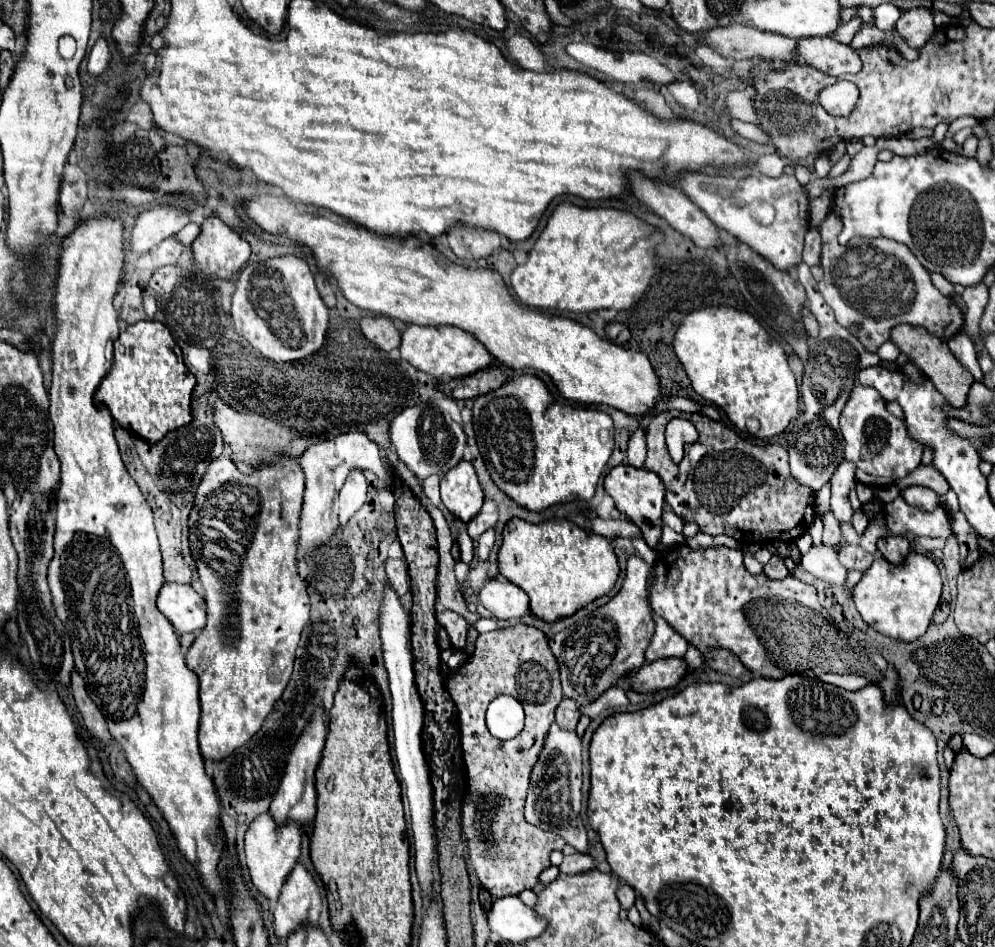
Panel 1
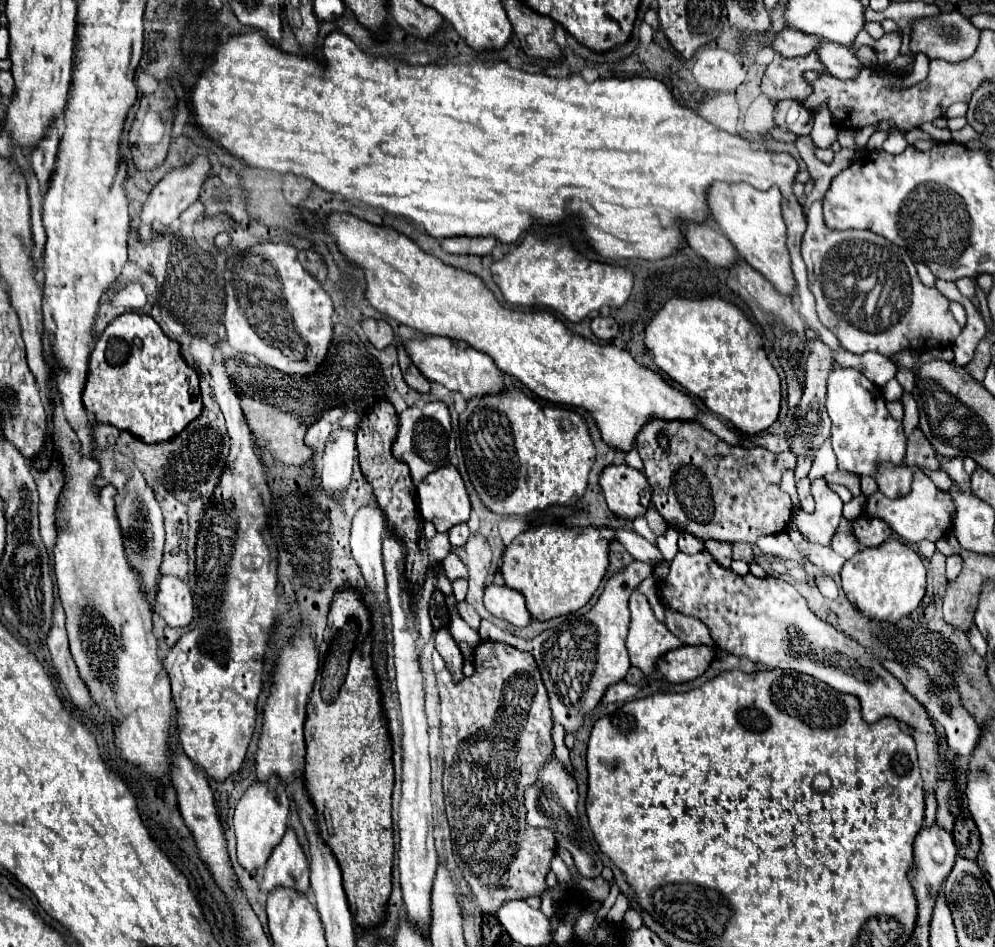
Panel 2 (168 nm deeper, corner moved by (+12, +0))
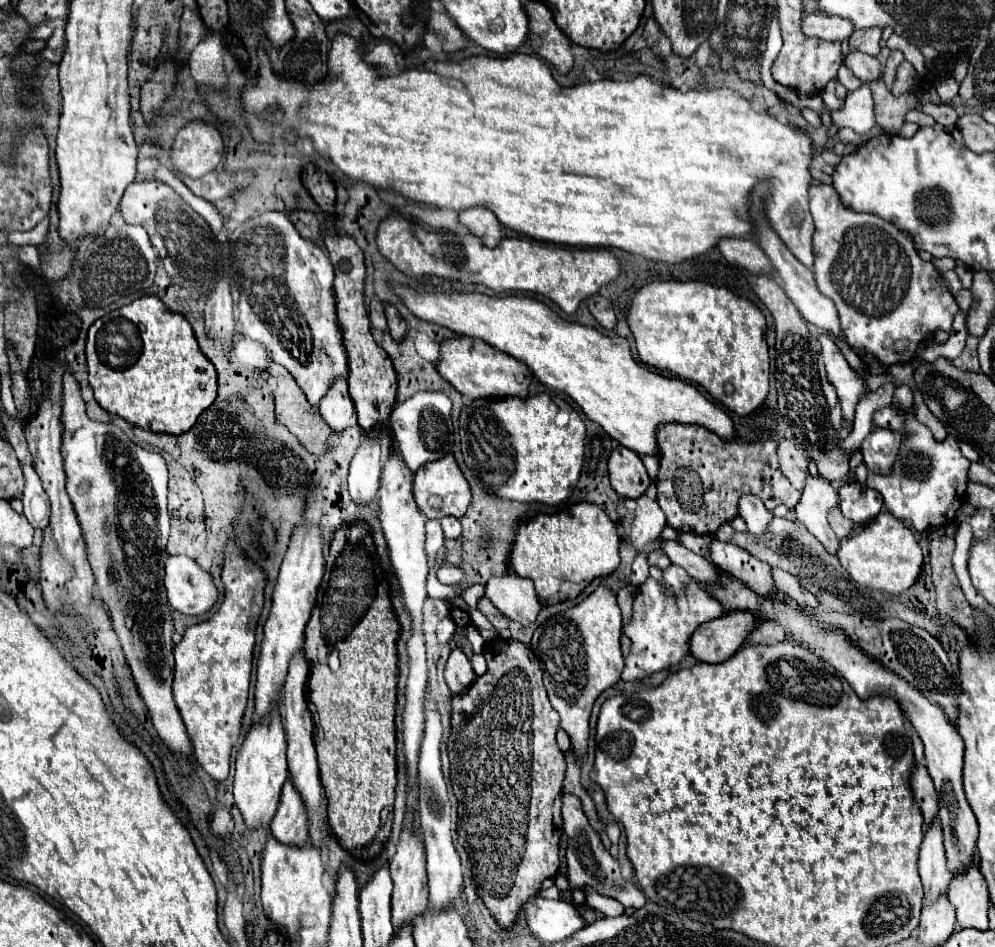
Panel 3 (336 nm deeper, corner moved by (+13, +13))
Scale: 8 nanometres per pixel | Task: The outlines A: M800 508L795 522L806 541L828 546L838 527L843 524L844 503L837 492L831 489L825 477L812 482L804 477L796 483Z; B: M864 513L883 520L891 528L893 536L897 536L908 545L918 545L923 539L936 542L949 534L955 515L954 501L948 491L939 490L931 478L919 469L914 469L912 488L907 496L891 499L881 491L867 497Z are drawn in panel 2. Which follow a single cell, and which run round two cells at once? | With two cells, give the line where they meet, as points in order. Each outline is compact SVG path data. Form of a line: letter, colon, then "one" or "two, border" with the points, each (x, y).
A: two, border (812, 482), (810, 484), (810, 491), (814, 502), (813, 510), (808, 512), (801, 509)
B: one

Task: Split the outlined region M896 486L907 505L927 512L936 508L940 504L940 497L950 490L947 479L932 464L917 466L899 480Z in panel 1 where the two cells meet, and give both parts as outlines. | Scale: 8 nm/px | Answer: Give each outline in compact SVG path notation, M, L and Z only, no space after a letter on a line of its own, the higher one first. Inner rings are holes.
M932 464L917 466L915 470L908 472L907 476L899 480L899 483L896 483L900 491L910 485L926 486L926 488L931 488L940 497L943 497L950 490L947 479Z
M910 485L901 491L900 496L907 502L907 505L915 506L915 508L920 508L920 510L926 510L927 512L930 512L936 508L936 505L940 504L940 496L931 488L926 488L926 486Z

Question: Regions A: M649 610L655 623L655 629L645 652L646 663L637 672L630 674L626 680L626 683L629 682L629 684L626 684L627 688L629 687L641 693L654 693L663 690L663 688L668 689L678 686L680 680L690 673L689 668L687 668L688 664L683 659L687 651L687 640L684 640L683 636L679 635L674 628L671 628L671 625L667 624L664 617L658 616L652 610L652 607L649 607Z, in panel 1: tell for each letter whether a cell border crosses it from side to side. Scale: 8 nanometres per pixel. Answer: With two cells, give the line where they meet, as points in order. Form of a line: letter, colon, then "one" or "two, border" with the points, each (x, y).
A: two, border (682, 658), (662, 657), (646, 663)

